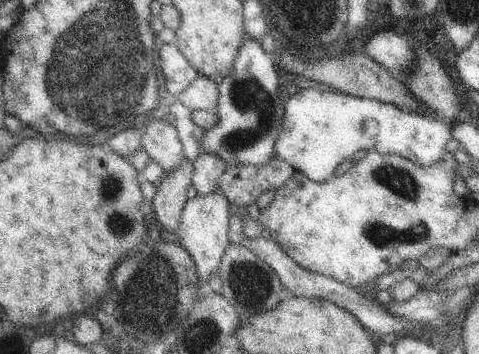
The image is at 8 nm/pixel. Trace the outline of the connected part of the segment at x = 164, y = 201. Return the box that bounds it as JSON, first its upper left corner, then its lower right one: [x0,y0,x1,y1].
[153,158,194,233]

